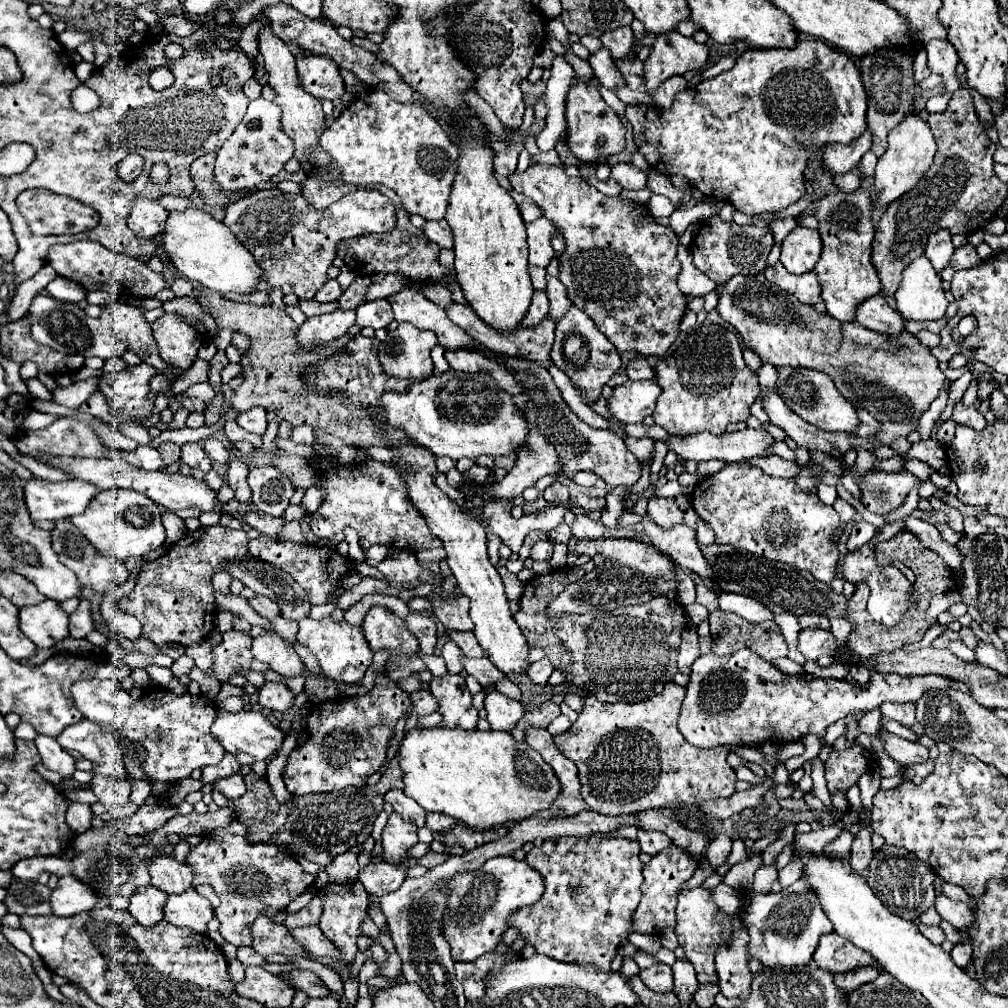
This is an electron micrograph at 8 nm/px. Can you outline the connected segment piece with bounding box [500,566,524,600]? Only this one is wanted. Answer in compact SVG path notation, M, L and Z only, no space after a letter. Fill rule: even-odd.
M500 566L500 576L502 576L502 582L504 582L504 586L506 586L506 596L508 596L508 600L520 598L524 584L516 578L516 574L512 574L512 572L508 572L506 568Z

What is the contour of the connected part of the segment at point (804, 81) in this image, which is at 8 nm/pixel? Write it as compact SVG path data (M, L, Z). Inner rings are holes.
M800 40L794 48L772 48L772 50L746 50L742 56L738 56L734 68L714 76L712 80L702 80L700 84L692 86L690 90L684 90L678 94L676 102L672 108L658 112L656 106L644 108L644 106L626 106L626 118L632 124L633 138L638 150L662 174L682 174L688 184L696 190L700 190L706 198L718 198L724 202L730 202L736 206L736 210L750 214L750 216L760 216L766 212L780 212L800 200L804 196L804 170L806 170L806 160L808 160L808 150L814 146L824 146L832 142L840 144L850 144L860 134L866 130L866 92L860 80L860 72L856 64L844 54L838 52L830 46L826 46L822 40ZM644 140L653 148L644 150Z

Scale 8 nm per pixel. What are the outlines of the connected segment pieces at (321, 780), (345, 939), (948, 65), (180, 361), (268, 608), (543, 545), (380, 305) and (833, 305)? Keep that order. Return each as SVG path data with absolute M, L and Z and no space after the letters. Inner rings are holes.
M384 674L376 676L376 686L370 694L352 696L342 704L326 708L310 708L310 718L306 722L308 740L304 746L294 748L282 770L286 790L294 796L304 796L336 792L348 786L364 786L366 778L380 770L392 728L396 720L408 712L408 708L410 694L402 692L396 682Z
M358 880L352 882L332 882L326 884L318 896L324 900L324 910L322 910L322 918L320 918L320 930L324 932L326 938L330 938L342 952L342 960L346 962L346 968L352 966L352 960L358 952L356 940L360 936L360 922L368 916L368 894L364 890L364 886Z
M930 40L924 44L928 52L928 68L930 72L936 72L942 76L942 84L954 92L960 88L958 76L956 76L956 66L958 66L958 54L954 46L948 40Z
M164 314L152 324L154 338L158 342L160 358L174 368L190 368L196 360L196 352L204 342L204 336L186 324L178 314Z
M254 596L254 598L250 600L250 606L252 606L262 618L266 618L266 620L270 620L270 622L280 616L278 604L272 602L272 600L268 600L266 596Z
M540 540L532 546L532 552L530 552L530 558L532 560L550 560L552 556L552 542L550 540Z
M372 300L372 302L366 302L362 306L356 308L356 324L358 326L372 326L374 330L378 328L386 328L392 320L394 320L394 312L392 312L392 306L388 304L388 300Z
M808 170L806 180L812 184L820 184L826 190L826 196L814 204L814 216L820 222L820 236L824 242L820 262L814 272L822 284L822 298L826 302L828 314L832 314L840 322L854 322L856 308L880 294L880 278L876 276L876 268L872 266L872 240L874 240L874 224L872 224L872 204L866 188L858 188L852 194L844 194L836 190L830 172L818 170L812 174Z

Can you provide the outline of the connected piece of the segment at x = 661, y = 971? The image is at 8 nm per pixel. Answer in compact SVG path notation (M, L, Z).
M654 964L646 970L640 970L642 982L654 992L670 992L672 990L672 968L666 964Z

